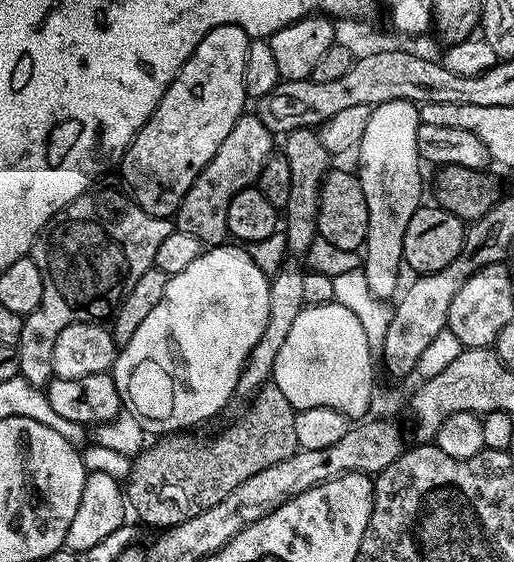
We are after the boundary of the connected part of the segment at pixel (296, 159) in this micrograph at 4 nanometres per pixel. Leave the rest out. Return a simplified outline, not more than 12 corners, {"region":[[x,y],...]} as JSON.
{"region":[[319,131],[283,137],[290,202],[282,216],[289,253],[317,239],[320,184],[330,157]]}

